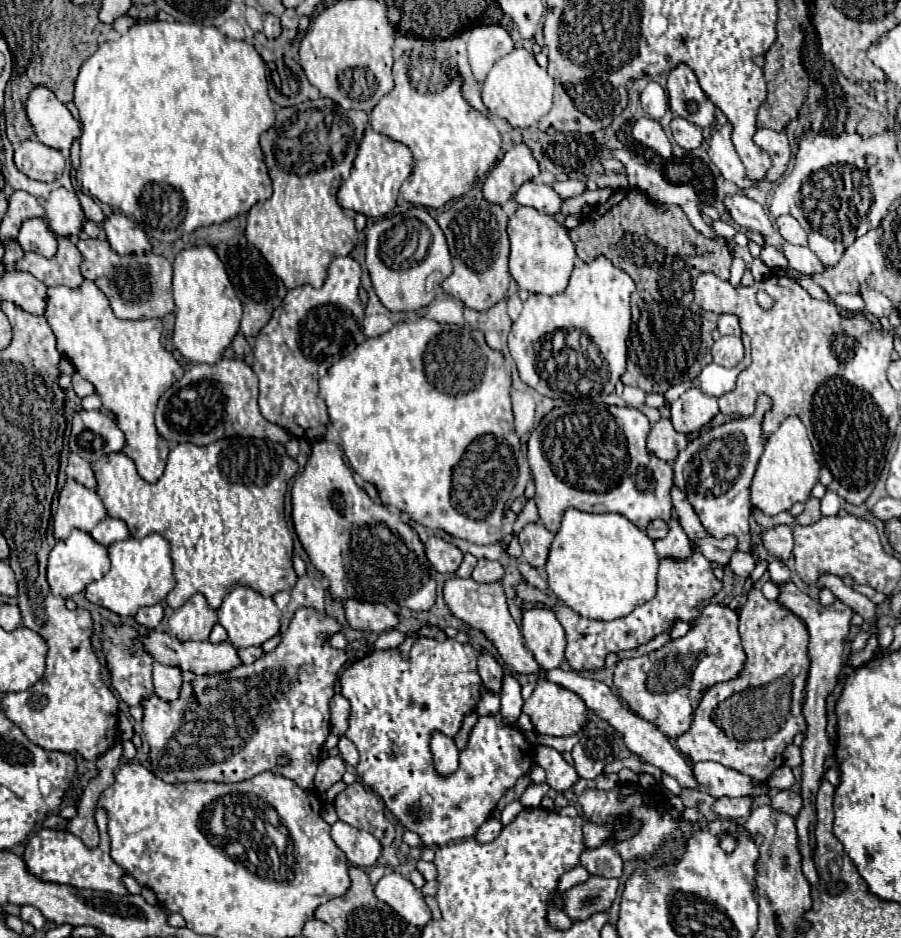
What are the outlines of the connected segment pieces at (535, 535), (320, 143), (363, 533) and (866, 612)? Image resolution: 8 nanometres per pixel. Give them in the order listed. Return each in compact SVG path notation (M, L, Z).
M527 524L519 534L517 534L521 548L523 548L523 560L529 562L533 568L545 568L547 556L549 556L549 546L553 542L553 534L541 524Z
M319 98L315 102L303 102L297 106L279 108L273 128L269 128L261 136L263 162L269 168L269 176L273 180L273 196L249 210L245 234L247 240L259 248L263 258L271 264L273 272L283 280L283 284L289 290L301 284L311 284L315 288L321 288L327 278L327 268L331 260L337 256L347 256L355 248L357 242L355 212L339 206L337 190L344 181L341 164L353 158L352 168L367 122L369 114L365 110L343 110L333 100Z
M321 440L313 446L313 454L305 466L305 470L301 472L301 476L295 478L293 482L293 488L291 488L291 500L293 500L293 524L295 524L295 532L311 560L311 564L329 580L329 594L333 600L349 600L349 598L357 598L359 602L373 602L373 604L397 604L401 608L409 608L409 610L429 610L433 604L435 604L435 598L437 598L437 582L435 578L431 576L431 564L425 556L425 548L421 544L421 540L417 538L417 534L413 532L413 528L409 524L405 524L399 516L399 510L391 510L387 506L379 506L379 504L373 504L369 500L369 496L365 494L363 488L359 488L353 480L353 474L351 470L347 468L347 464L343 462L343 452L341 448L335 444L335 442L329 442L329 440Z
M823 574L823 576L819 578L819 582L817 582L817 588L829 588L843 604L847 604L853 612L857 612L859 616L863 616L865 622L867 622L871 628L877 628L875 604L873 604L867 596L863 596L863 594L859 594L857 590L845 586L841 578L831 576L831 574Z

